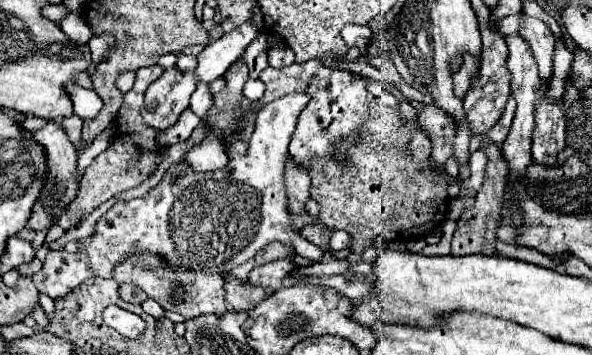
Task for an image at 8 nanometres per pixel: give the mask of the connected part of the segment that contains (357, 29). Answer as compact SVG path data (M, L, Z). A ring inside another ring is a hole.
M352 25L345 26L341 31L341 37L346 45L355 45L359 49L365 49L372 37L372 30L369 26Z

